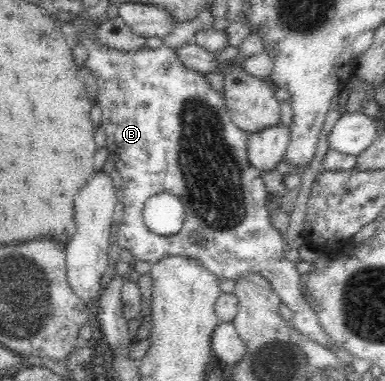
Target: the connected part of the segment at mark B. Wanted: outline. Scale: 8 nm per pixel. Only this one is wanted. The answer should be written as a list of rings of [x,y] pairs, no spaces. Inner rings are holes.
[[[87,19],[82,23],[67,21],[59,27],[70,45],[81,44],[87,50],[84,66],[97,79],[101,127],[106,133],[106,147],[116,162],[122,180],[123,200],[120,202],[123,204],[123,220],[115,226],[115,244],[130,250],[135,261],[152,265],[162,258],[175,255],[201,261],[217,279],[239,281],[246,273],[259,273],[269,280],[281,303],[293,311],[293,327],[301,335],[331,352],[338,350],[339,347],[321,328],[317,316],[301,293],[300,275],[293,262],[284,255],[281,233],[269,221],[266,205],[268,192],[261,172],[249,163],[249,135],[235,126],[222,95],[209,85],[205,75],[187,68],[176,51],[166,45],[154,49],[143,47],[138,51],[120,51],[107,47],[97,39],[99,26],[97,20]],[[161,192],[177,196],[184,204],[186,219],[176,235],[161,236],[148,232],[142,217],[147,199]]]

